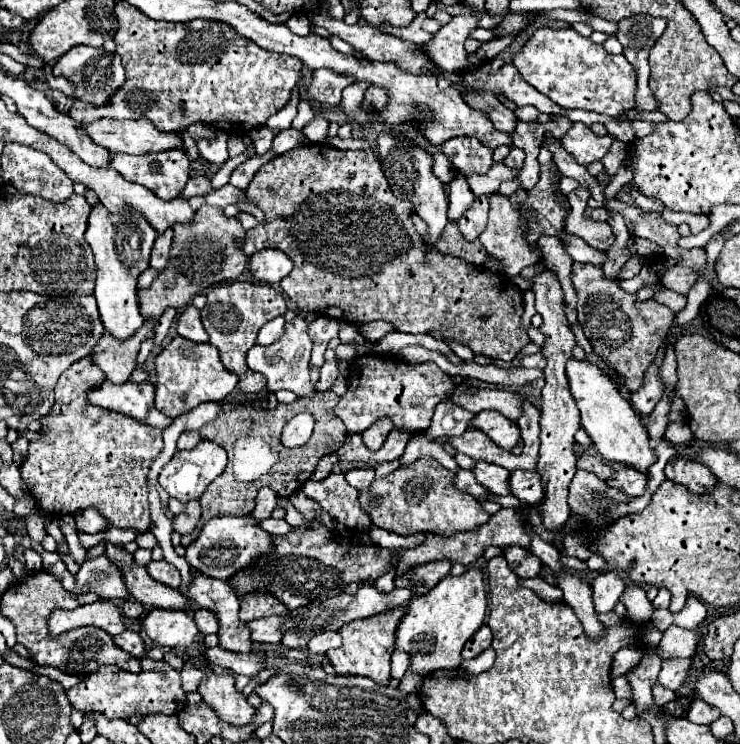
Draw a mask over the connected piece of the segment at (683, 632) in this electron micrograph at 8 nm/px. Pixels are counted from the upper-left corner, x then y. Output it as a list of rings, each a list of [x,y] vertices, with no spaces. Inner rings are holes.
[[[671,625],[665,633],[663,639],[657,647],[661,659],[671,659],[671,657],[691,657],[695,653],[695,647],[699,643],[699,633],[697,629],[685,629],[679,625]]]

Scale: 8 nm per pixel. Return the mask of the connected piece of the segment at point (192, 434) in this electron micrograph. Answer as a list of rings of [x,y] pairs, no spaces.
[[[185,431],[185,433],[181,433],[181,437],[177,441],[177,449],[179,451],[181,449],[193,449],[199,441],[201,441],[201,437],[199,437],[197,431]]]

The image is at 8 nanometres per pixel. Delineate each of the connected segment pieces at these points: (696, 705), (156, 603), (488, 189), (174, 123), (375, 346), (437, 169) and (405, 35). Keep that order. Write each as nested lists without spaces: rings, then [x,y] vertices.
[[[695,699],[687,713],[687,719],[693,723],[699,723],[699,725],[711,725],[719,717],[721,717],[721,713],[717,713],[715,707],[711,707],[709,703],[705,703],[701,699]]]
[[[105,541],[105,555],[115,567],[121,569],[129,595],[139,603],[159,609],[187,609],[187,599],[177,589],[157,583],[147,573],[147,569],[137,565],[133,561],[133,555],[127,553],[123,547]]]
[[[495,163],[485,175],[467,175],[469,189],[479,197],[479,195],[491,195],[497,193],[501,181],[507,181],[515,175],[513,169],[505,167],[503,163]]]
[[[119,1],[115,5],[115,15],[119,19],[119,31],[115,35],[117,55],[123,61],[127,71],[125,85],[113,95],[111,105],[95,109],[87,103],[75,101],[69,109],[69,117],[73,117],[81,125],[89,125],[97,119],[149,119],[161,131],[181,131],[191,123],[205,123],[229,135],[247,135],[249,131],[265,125],[265,121],[275,115],[279,109],[287,105],[291,99],[291,91],[297,83],[299,69],[303,63],[293,59],[293,55],[269,53],[257,47],[253,41],[249,43],[233,43],[235,31],[225,23],[213,23],[205,19],[195,19],[189,23],[171,23],[171,21],[155,21],[143,15],[137,7]]]
[[[395,331],[395,333],[387,333],[383,339],[371,343],[371,349],[373,349],[373,353],[397,355],[399,349],[403,349],[407,345],[421,345],[421,347],[427,347],[427,349],[435,349],[435,351],[445,353],[453,363],[461,363],[461,359],[447,347],[447,343],[437,341],[431,335],[407,335],[407,333]]]
[[[435,153],[433,155],[435,157],[435,163],[433,163],[433,173],[441,179],[441,183],[451,183],[451,179],[455,177],[455,171],[453,171],[453,167],[449,167],[449,161],[445,159],[445,155],[443,153]]]
[[[421,12],[415,17],[415,21],[409,25],[409,27],[391,27],[391,25],[381,25],[379,29],[385,31],[385,33],[391,33],[391,35],[397,35],[409,43],[429,43],[431,35],[425,33],[421,29],[421,23],[427,18],[426,12]]]

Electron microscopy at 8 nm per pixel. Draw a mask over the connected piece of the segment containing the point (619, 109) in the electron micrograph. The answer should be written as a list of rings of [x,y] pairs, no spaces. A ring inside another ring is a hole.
[[[537,29],[513,57],[523,81],[563,109],[585,109],[611,117],[635,107],[635,69],[623,55],[611,55],[603,45],[579,35],[575,29]]]

